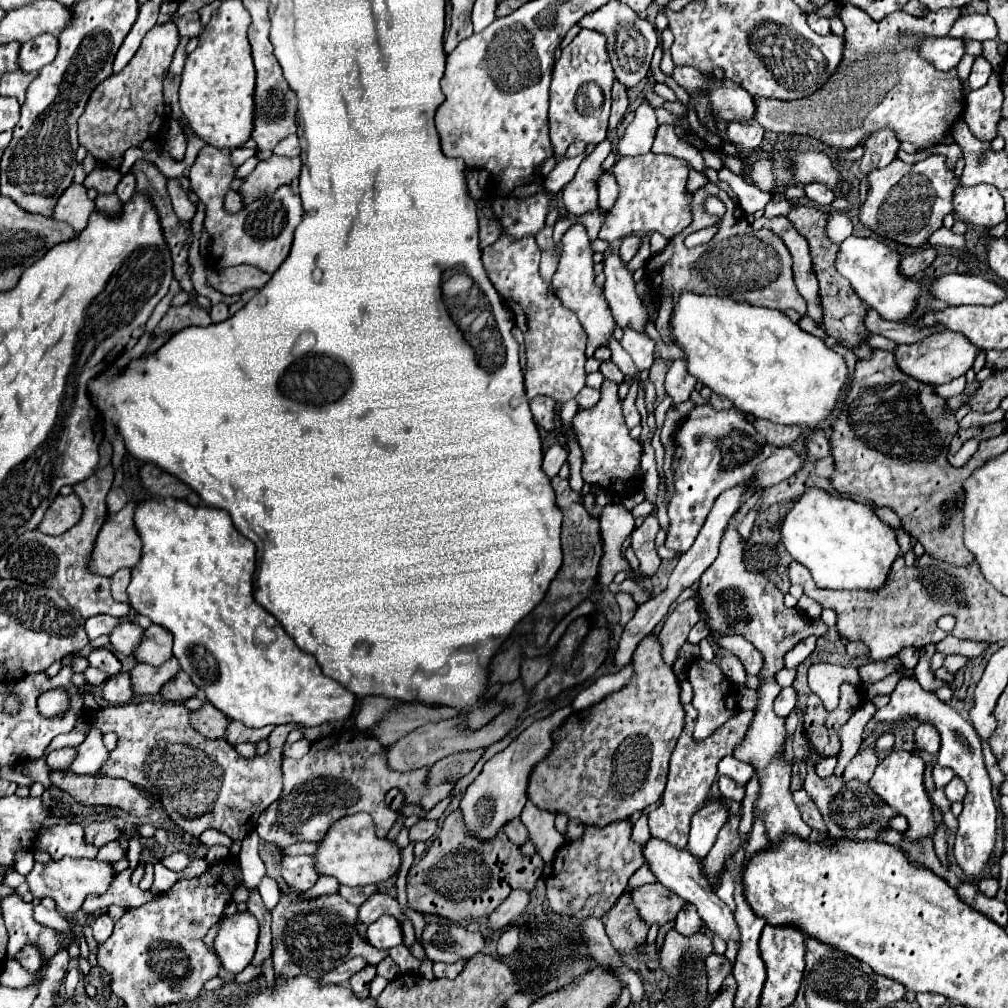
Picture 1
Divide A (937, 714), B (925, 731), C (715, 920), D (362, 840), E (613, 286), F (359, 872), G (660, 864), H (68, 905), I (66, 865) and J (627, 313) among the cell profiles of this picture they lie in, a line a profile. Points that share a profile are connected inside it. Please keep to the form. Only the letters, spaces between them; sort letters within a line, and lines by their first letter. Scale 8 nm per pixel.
A
B
C G
D F
E J
H I

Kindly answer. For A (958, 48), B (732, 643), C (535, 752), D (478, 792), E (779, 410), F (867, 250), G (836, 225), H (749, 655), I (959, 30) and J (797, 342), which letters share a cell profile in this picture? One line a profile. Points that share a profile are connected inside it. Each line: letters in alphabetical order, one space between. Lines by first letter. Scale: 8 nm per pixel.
A
B H
C D
E J
F
G
I

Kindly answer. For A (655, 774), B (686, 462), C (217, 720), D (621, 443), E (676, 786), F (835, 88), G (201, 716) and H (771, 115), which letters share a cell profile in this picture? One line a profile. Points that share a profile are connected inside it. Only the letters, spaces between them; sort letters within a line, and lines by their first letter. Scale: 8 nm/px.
A
B
C G
D
E
F H

